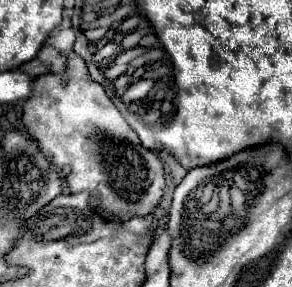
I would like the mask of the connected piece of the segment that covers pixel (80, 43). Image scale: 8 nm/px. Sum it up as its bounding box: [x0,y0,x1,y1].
[73,30,93,64]

